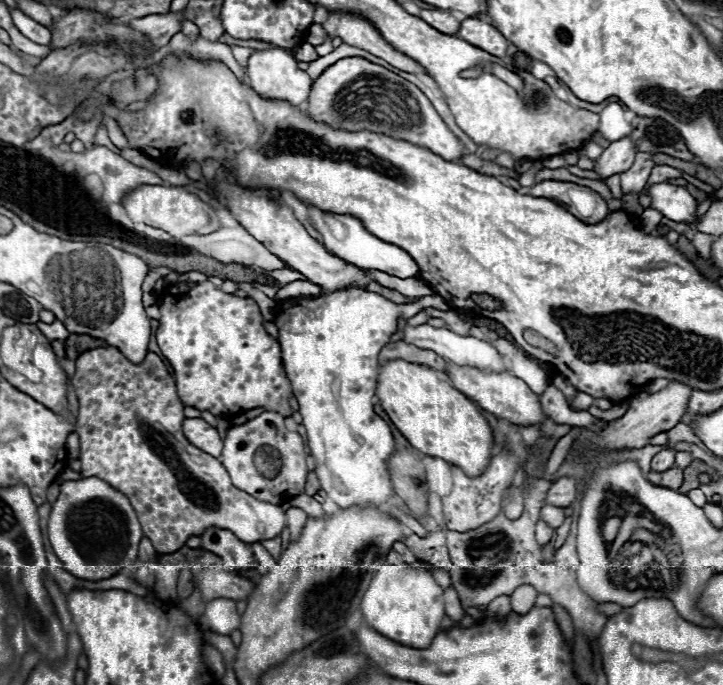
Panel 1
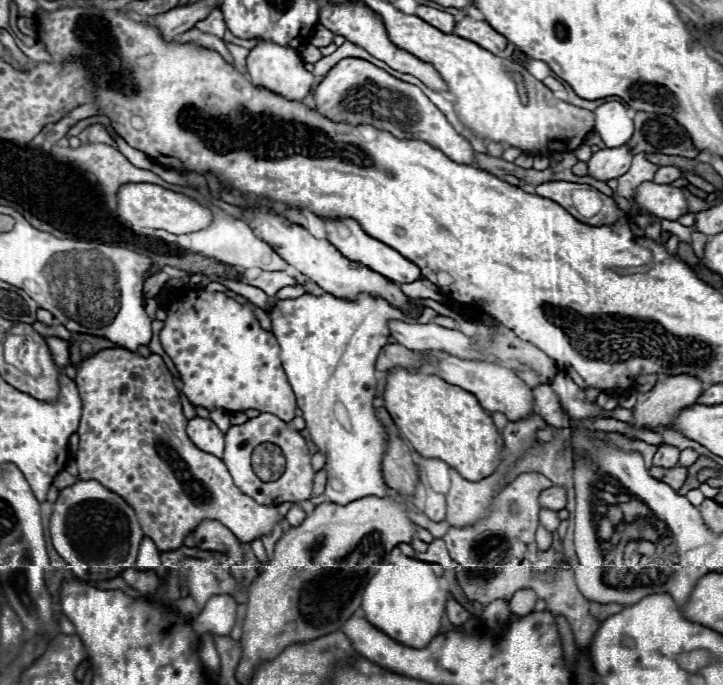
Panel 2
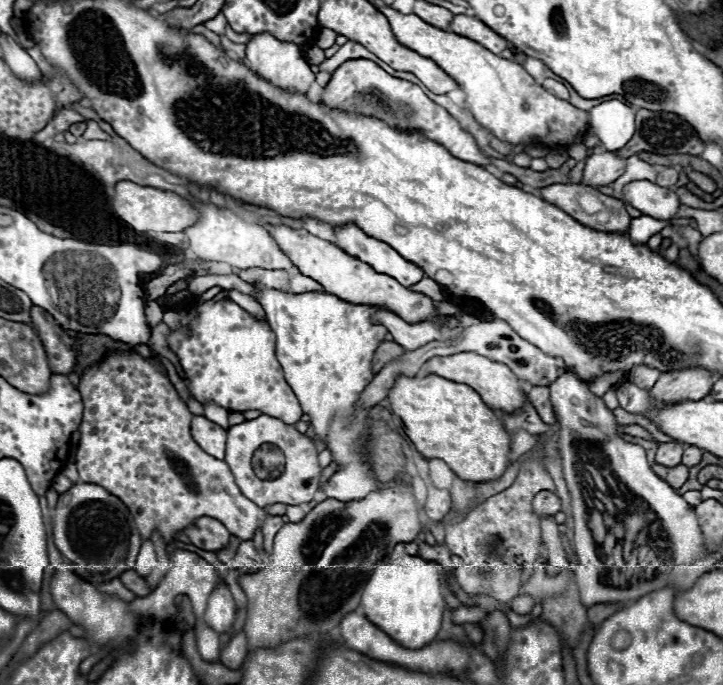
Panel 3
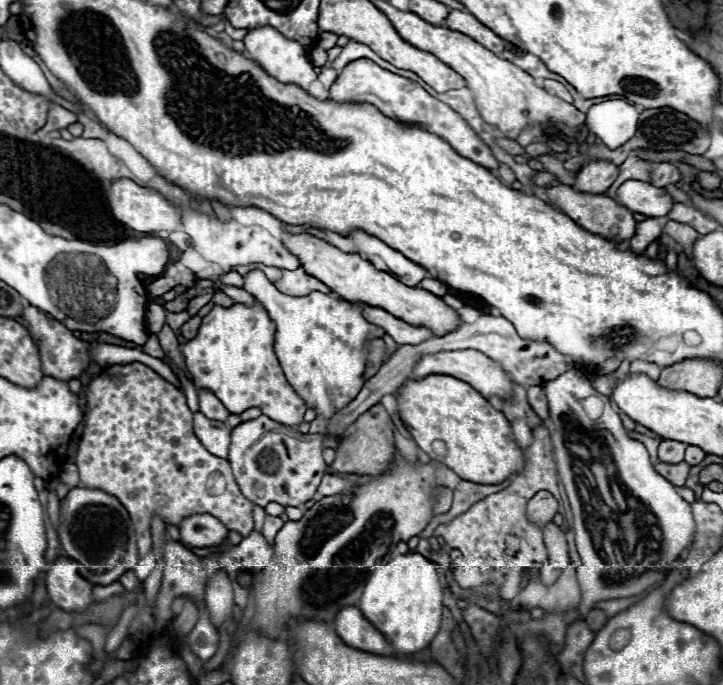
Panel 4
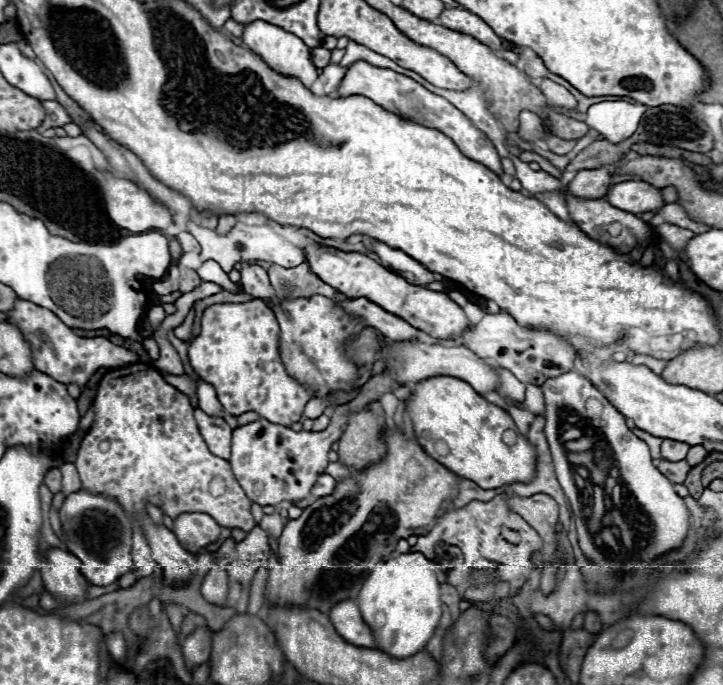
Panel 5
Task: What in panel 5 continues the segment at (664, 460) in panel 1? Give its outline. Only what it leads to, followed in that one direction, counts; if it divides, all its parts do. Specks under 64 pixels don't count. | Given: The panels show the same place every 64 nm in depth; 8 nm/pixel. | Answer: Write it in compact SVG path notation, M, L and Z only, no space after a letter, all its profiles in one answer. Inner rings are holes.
M664 440L662 446L660 446L660 454L662 458L670 460L670 462L678 462L678 460L684 460L686 454L688 454L688 446L684 442L676 442L676 440Z

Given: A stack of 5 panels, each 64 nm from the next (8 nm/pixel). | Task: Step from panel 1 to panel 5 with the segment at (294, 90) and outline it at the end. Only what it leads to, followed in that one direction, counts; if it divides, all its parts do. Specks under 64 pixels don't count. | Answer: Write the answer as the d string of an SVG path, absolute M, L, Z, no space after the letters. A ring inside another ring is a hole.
M256 20L256 22L252 22L252 24L246 24L246 30L244 30L244 34L242 34L242 40L244 40L244 46L250 48L254 54L258 54L274 72L278 72L278 74L282 74L282 76L298 78L306 88L310 88L312 82L318 78L316 66L312 64L310 48L308 48L300 38L296 38L294 34L284 32L282 28L278 28L278 26L274 26L274 24Z

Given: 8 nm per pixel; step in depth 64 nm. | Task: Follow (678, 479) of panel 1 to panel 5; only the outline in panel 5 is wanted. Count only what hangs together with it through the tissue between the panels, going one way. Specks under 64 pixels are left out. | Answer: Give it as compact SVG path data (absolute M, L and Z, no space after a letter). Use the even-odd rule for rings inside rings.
M660 460L658 462L658 470L666 476L666 478L670 478L672 482L676 482L676 484L682 484L684 480L686 480L686 474L690 472L690 464L686 462L686 460L680 460L680 462L670 462L670 460Z

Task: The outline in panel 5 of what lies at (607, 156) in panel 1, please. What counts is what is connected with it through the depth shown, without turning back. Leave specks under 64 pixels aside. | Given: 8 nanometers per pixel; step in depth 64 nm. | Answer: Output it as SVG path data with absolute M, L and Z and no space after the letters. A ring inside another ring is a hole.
M608 168L580 170L576 178L568 184L568 192L578 198L602 198L612 184L612 172Z

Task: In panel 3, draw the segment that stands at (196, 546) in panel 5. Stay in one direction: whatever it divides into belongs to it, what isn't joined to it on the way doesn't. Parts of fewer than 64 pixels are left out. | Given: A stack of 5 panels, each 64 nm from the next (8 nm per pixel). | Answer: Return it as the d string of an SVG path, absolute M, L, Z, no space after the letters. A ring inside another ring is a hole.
M198 518L194 524L190 524L186 530L186 536L190 538L190 542L202 550L222 550L230 544L230 532L226 530L226 526L214 518Z

